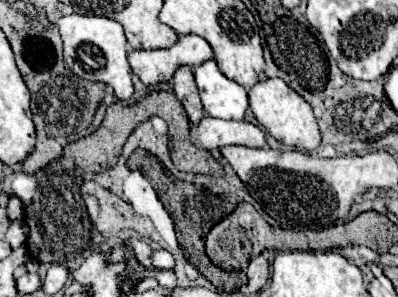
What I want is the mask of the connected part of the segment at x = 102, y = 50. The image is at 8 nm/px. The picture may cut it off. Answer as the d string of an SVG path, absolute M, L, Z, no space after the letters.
M61 16L59 22L59 34L63 38L63 50L65 50L65 64L71 68L73 74L85 80L95 80L109 84L115 90L115 96L119 100L129 100L133 96L133 84L131 84L131 68L125 56L125 34L119 22L103 16Z

